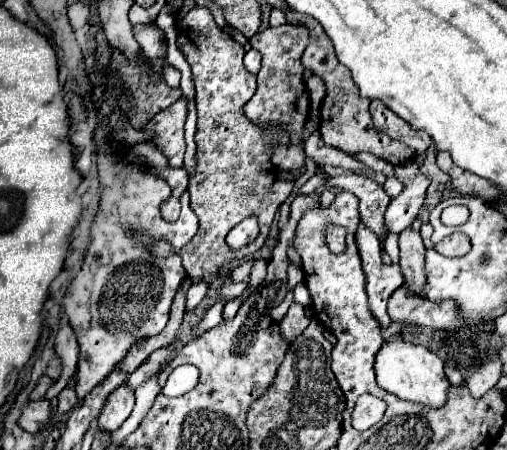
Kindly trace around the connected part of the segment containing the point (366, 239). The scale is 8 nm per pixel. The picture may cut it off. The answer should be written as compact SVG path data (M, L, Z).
M360 225L356 231L356 243L366 273L366 293L368 293L370 313L380 323L380 329L388 329L392 325L386 313L390 293L394 293L394 289L398 289L404 283L400 267L382 263L380 241L364 225Z

